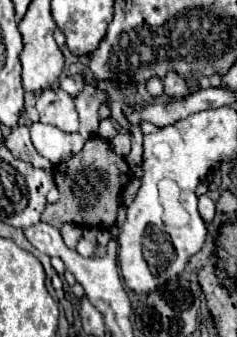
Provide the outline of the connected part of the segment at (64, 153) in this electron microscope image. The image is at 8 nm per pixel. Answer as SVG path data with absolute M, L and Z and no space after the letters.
M41 122L31 124L29 130L31 130L33 146L51 164L59 164L63 160L69 160L85 144L83 136L79 136L79 134L65 134L59 128L49 126L49 124L41 124Z

